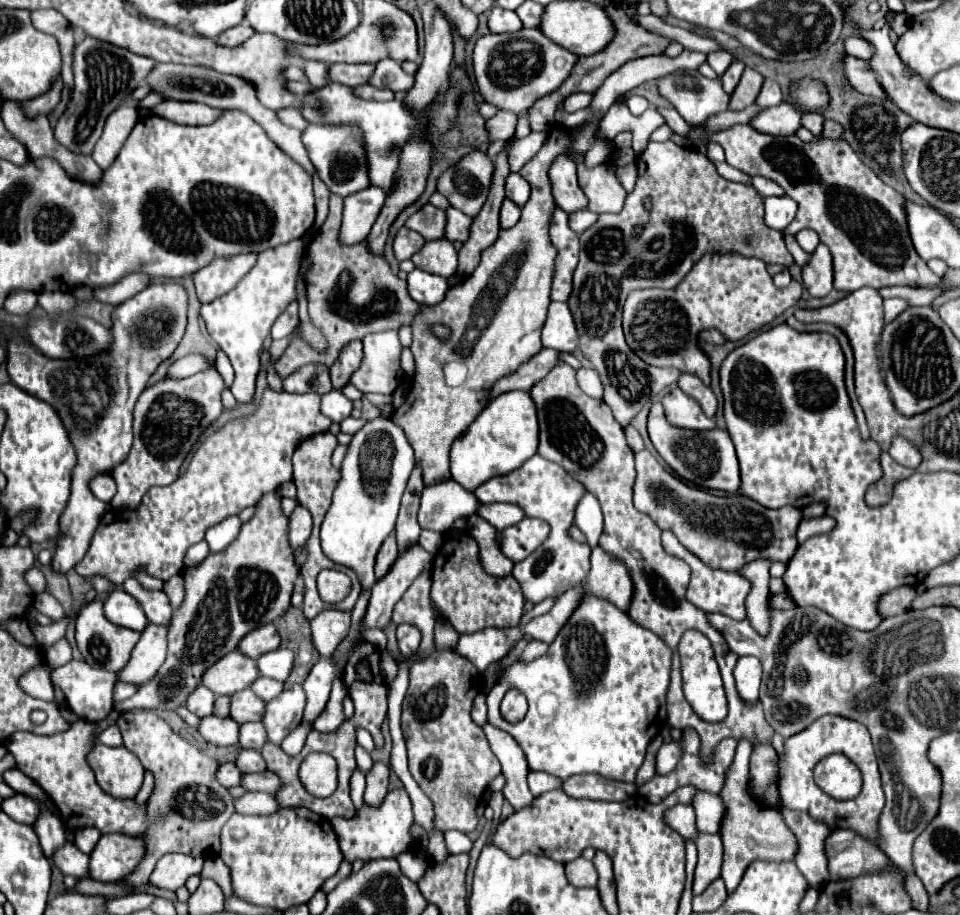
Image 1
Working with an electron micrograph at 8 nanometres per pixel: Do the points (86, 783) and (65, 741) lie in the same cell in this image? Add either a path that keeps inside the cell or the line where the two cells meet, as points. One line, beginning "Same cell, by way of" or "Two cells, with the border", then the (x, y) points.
Same cell, by way of (79, 761)

